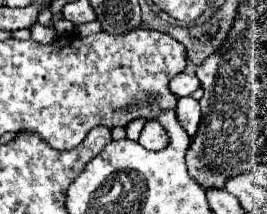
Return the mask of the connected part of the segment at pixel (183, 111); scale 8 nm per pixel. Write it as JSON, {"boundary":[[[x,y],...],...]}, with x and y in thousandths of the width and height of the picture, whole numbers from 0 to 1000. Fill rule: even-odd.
{"boundary":[[[678,453],[663,481],[663,556],[678,575],[678,593],[700,612],[708,640],[723,640],[738,621],[745,565],[753,565],[753,500],[745,472],[730,472],[723,453]]]}

